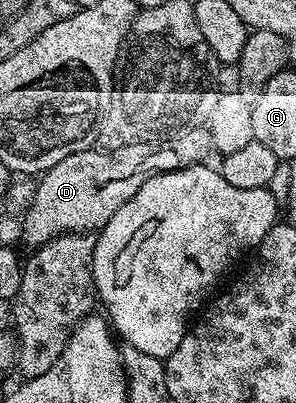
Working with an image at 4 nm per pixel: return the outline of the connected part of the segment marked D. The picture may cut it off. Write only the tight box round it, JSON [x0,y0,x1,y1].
[22,125,214,244]

